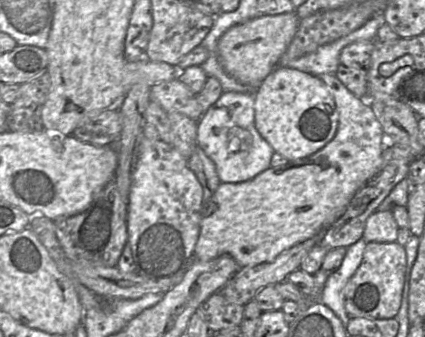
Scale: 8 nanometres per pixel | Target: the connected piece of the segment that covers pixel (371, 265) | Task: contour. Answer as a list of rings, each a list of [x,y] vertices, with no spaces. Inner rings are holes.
[[[396,241],[368,242],[363,259],[344,290],[345,310],[350,317],[395,318],[400,309],[406,273],[406,251]]]

